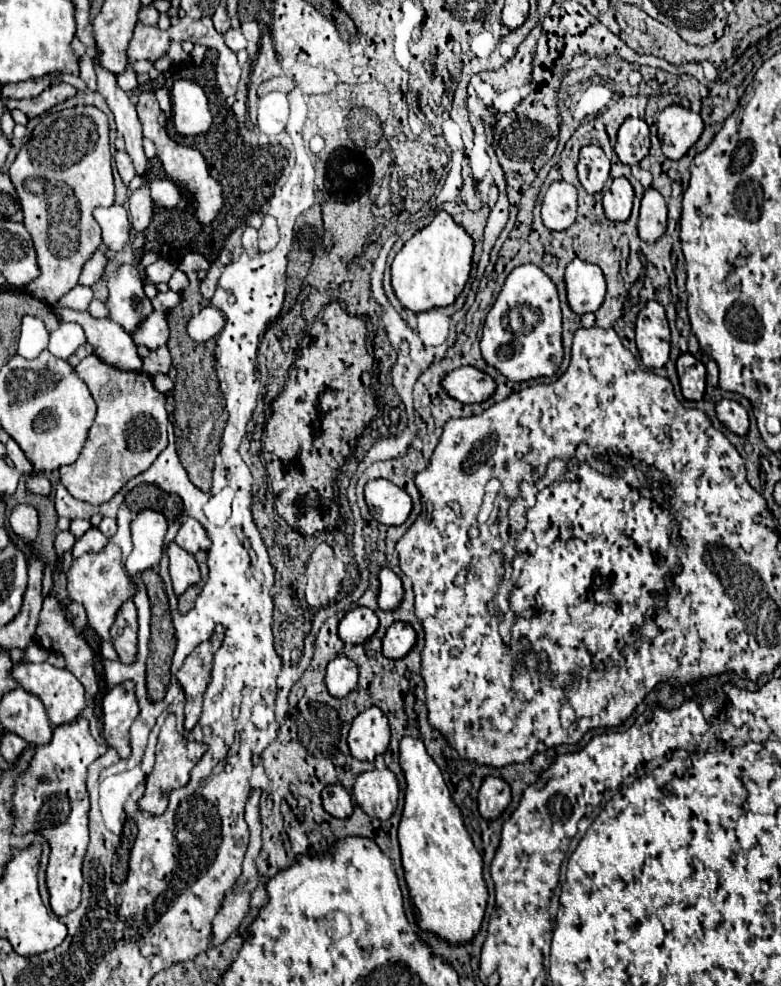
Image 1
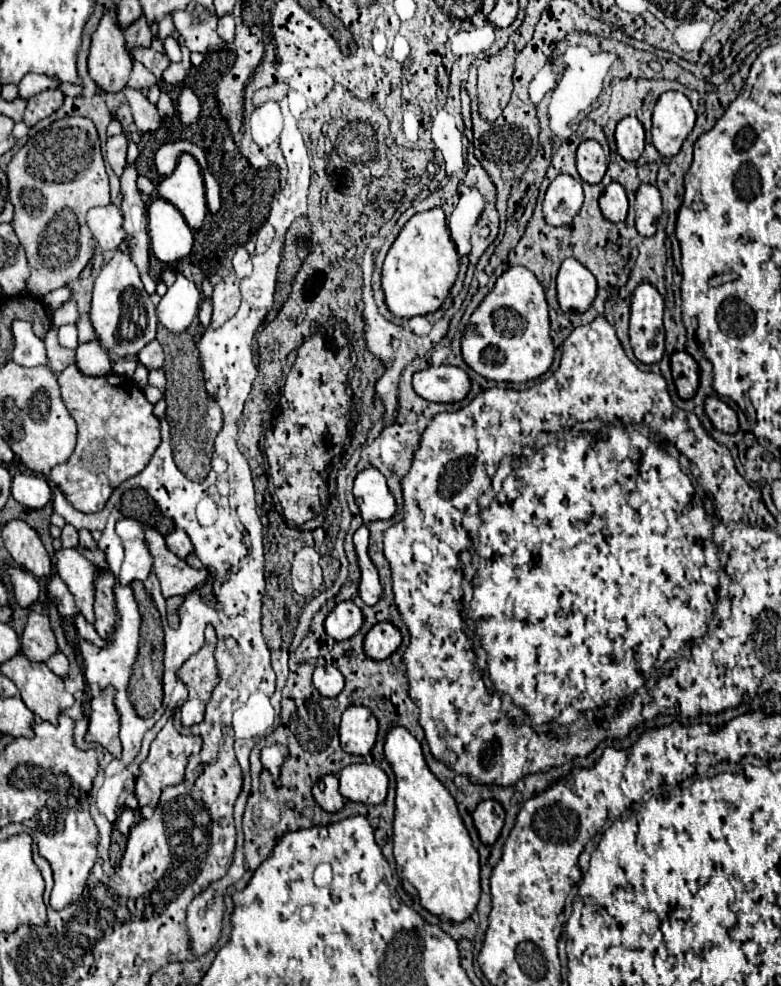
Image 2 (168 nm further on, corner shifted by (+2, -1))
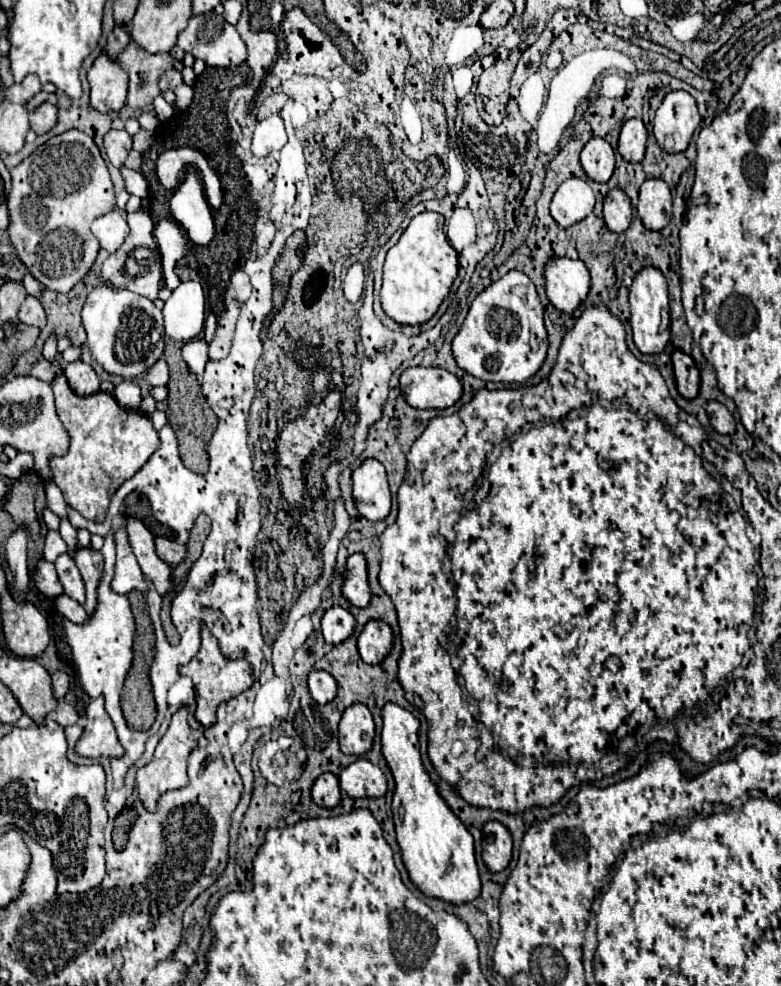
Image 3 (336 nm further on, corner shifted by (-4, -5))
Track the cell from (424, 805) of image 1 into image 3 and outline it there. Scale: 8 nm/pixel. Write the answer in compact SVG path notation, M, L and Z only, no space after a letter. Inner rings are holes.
M386 702L382 706L382 720L382 756L396 780L391 810L396 838L410 880L428 896L454 904L470 902L480 894L480 874L474 860L474 838L466 826L458 822L458 816L446 806L446 802L442 802L442 796L422 766L418 748L420 722L412 712L394 702Z

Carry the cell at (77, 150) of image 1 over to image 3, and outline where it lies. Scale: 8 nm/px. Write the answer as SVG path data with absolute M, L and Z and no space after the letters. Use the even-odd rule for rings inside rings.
M68 130L38 146L10 172L10 242L42 286L66 292L84 278L98 256L100 244L90 232L92 220L114 210L116 199L106 162L88 134Z

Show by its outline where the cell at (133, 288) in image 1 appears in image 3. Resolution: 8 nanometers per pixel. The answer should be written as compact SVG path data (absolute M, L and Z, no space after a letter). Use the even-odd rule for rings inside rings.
M110 286L94 288L82 308L82 326L86 330L86 346L92 360L108 374L136 380L162 356L162 312L152 304L152 300L130 294L128 290L110 290Z

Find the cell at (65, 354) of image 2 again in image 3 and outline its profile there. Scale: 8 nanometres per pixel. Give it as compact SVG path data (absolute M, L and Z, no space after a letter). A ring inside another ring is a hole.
M58 356L58 362L48 362L48 360L38 360L34 366L32 366L32 370L28 372L30 376L34 376L34 378L38 378L38 380L42 380L42 382L52 382L54 380L54 376L56 376L56 372L58 372L58 364L62 364L62 358Z

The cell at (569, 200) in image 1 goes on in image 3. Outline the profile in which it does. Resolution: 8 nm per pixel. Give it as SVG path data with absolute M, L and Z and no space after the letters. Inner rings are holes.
M570 178L562 182L552 198L550 212L552 218L562 226L574 226L584 220L594 210L594 192L588 182L580 178Z

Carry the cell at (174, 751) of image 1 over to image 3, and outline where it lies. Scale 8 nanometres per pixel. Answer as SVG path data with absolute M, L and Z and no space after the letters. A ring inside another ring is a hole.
M182 708L178 710L172 720L170 720L170 726L166 730L166 734L162 736L162 740L158 742L156 746L156 752L154 752L154 758L138 768L136 772L136 789L144 808L148 812L154 812L156 810L156 802L158 798L168 792L168 790L178 790L182 786L186 786L188 782L188 776L186 776L186 760L190 756L190 752L194 750L194 746L198 746L200 739L203 737L203 732L200 730L192 729L188 724L188 708Z

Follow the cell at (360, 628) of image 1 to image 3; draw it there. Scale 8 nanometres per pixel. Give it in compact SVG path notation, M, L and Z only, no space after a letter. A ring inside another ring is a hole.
M332 606L322 616L322 636L328 644L340 644L354 632L354 616L342 606Z

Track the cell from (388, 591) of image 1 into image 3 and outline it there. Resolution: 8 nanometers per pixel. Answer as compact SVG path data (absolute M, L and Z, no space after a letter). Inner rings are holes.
M364 554L348 556L344 584L342 584L342 596L352 606L366 606L366 602L370 602L370 588L368 588L368 578L366 578Z

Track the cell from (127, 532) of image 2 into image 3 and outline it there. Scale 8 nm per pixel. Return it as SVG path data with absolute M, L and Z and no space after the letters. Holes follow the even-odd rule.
M124 528L116 530L114 542L116 542L116 564L114 564L114 578L110 582L110 588L116 594L128 594L132 590L146 592L144 574L142 570L138 570L138 562L134 562L134 554L130 554L130 544Z

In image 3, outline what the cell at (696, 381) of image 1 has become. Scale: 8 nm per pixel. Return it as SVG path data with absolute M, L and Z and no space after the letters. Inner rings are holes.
M674 350L672 364L674 364L674 376L676 376L678 392L684 398L696 398L698 388L700 388L700 372L698 372L694 360L688 354L684 354L682 350Z

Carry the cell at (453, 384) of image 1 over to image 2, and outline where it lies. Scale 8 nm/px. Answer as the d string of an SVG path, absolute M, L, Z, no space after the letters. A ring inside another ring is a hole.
M430 366L414 374L414 390L430 402L462 402L472 388L470 376L456 366Z

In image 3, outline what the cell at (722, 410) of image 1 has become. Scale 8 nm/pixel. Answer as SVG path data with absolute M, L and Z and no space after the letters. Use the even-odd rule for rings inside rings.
M710 400L706 404L706 414L710 418L710 424L714 426L714 430L718 434L734 434L736 432L736 424L734 424L734 416L728 412L728 408L716 400Z

